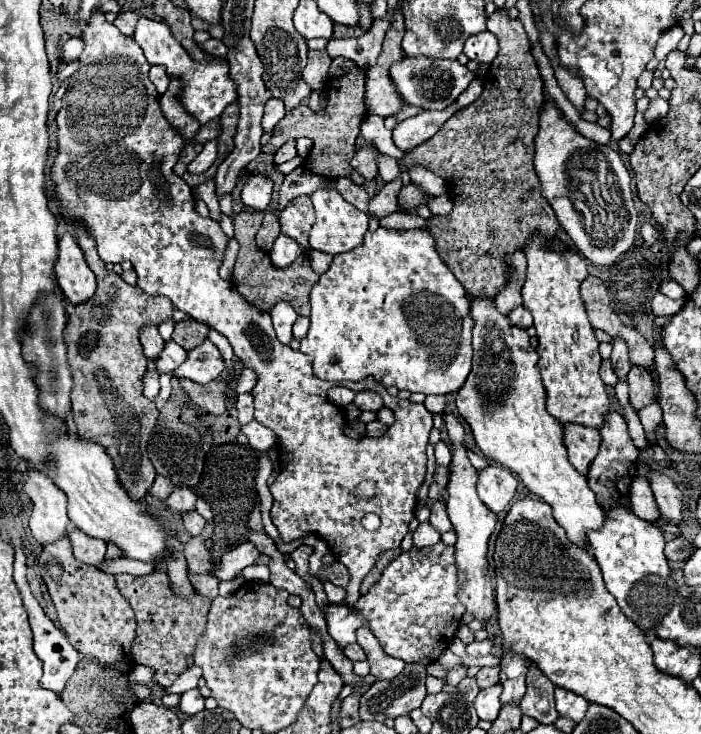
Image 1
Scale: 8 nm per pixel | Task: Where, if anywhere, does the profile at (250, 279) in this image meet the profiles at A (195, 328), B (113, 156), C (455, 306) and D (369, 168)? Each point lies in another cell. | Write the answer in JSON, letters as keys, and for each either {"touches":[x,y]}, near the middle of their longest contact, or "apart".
{"A":"apart","B":{"touches":[246,299]},"C":{"touches":[310,294]},"D":"apart"}

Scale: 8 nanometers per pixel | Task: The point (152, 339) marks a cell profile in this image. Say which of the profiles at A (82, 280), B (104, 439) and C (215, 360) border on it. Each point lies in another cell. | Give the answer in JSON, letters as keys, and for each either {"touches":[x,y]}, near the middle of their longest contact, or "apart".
{"A":"apart","B":{"touches":[140,342]},"C":"apart"}

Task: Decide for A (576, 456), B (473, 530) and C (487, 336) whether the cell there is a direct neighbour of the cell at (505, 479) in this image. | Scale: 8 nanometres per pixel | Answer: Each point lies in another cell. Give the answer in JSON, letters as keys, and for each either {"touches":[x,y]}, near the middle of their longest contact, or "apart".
{"A":"apart","B":{"touches":[481,499]},"C":{"touches":[507,468]}}

